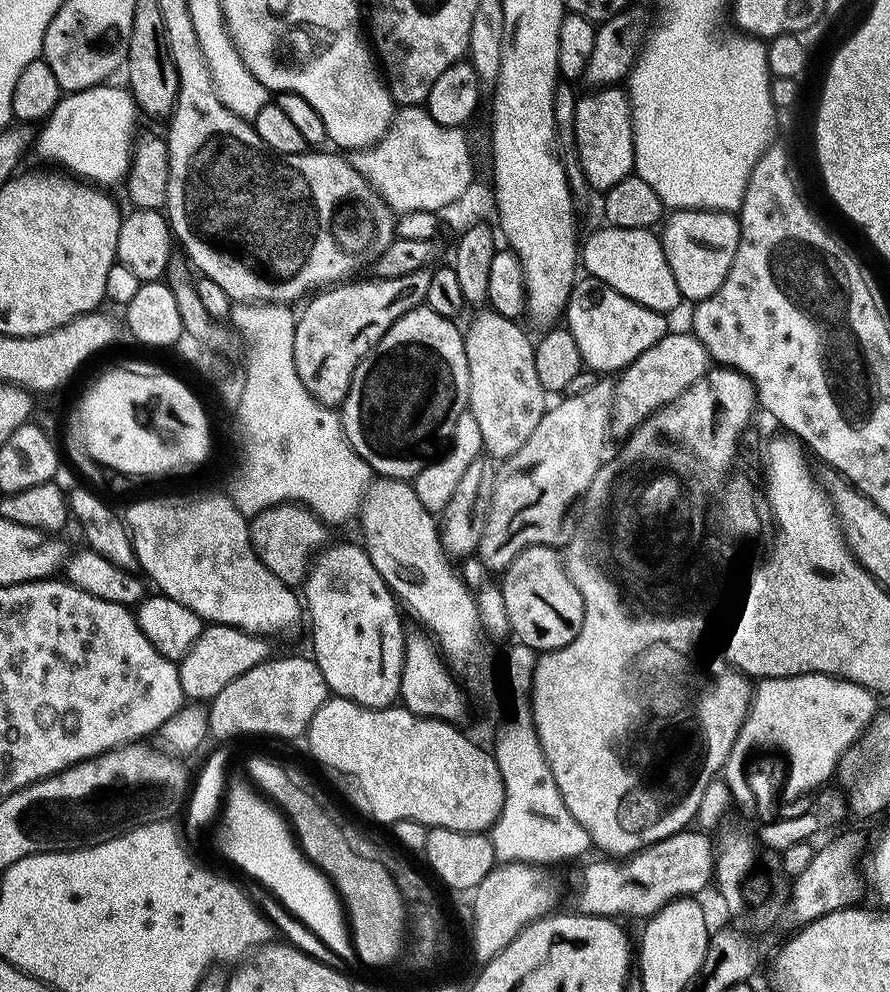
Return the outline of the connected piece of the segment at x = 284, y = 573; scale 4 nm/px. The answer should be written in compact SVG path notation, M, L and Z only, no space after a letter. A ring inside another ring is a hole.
M275 504L251 517L248 533L252 545L263 563L274 578L289 586L300 586L304 583L308 569L312 567L317 552L329 543L329 525L325 524L311 508L304 504Z

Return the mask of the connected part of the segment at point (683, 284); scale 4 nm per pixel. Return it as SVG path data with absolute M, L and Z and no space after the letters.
M677 208L667 213L666 219L663 221L662 229L659 233L660 245L666 254L666 262L670 262L670 270L674 274L674 282L678 282L678 290L681 297L685 301L692 300L691 302L699 302L710 298L718 290L718 286L722 286L722 282L726 282L726 274L730 274L730 266L734 262L734 254L738 250L738 242L740 241L740 222L733 213L730 212L715 212L709 208Z

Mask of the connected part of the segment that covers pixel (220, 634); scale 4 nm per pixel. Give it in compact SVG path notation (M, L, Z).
M208 624L194 642L194 646L190 646L190 650L178 662L185 697L189 701L211 702L223 688L234 682L234 678L238 678L255 664L262 664L269 659L268 644L265 637L254 636L234 626Z

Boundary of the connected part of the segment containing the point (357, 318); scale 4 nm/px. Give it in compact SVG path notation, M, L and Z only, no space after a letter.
M427 267L414 270L414 274L402 274L402 278L386 278L385 280L371 278L372 280L360 280L357 284L340 282L335 286L328 286L317 291L307 301L309 304L301 310L300 316L295 317L294 366L298 370L298 378L302 378L302 386L306 386L308 393L319 404L335 409L344 403L358 362L366 358L368 351L380 341L382 334L386 334L386 330L390 330L390 326L394 326L394 322L398 322L398 318L402 318L402 314L424 304L431 277L432 268Z

